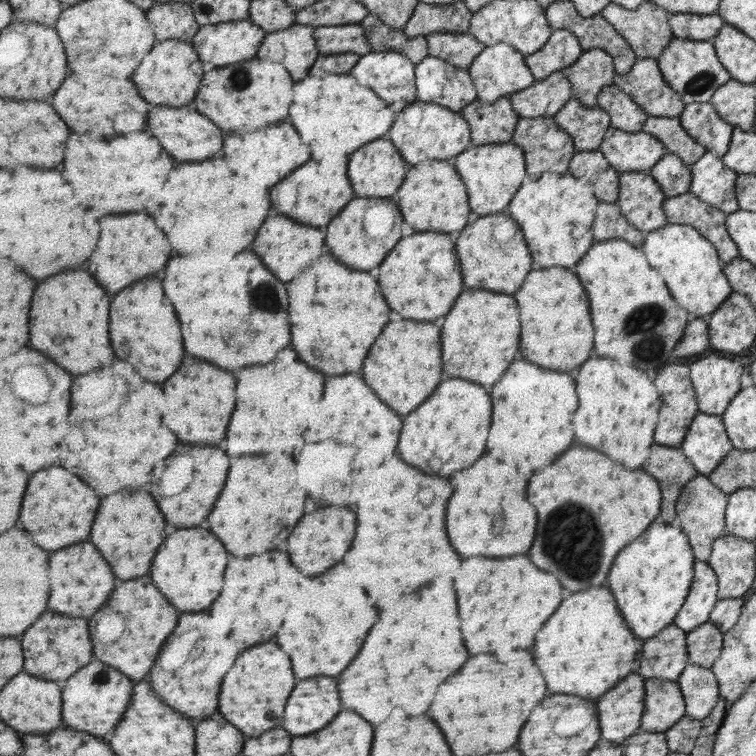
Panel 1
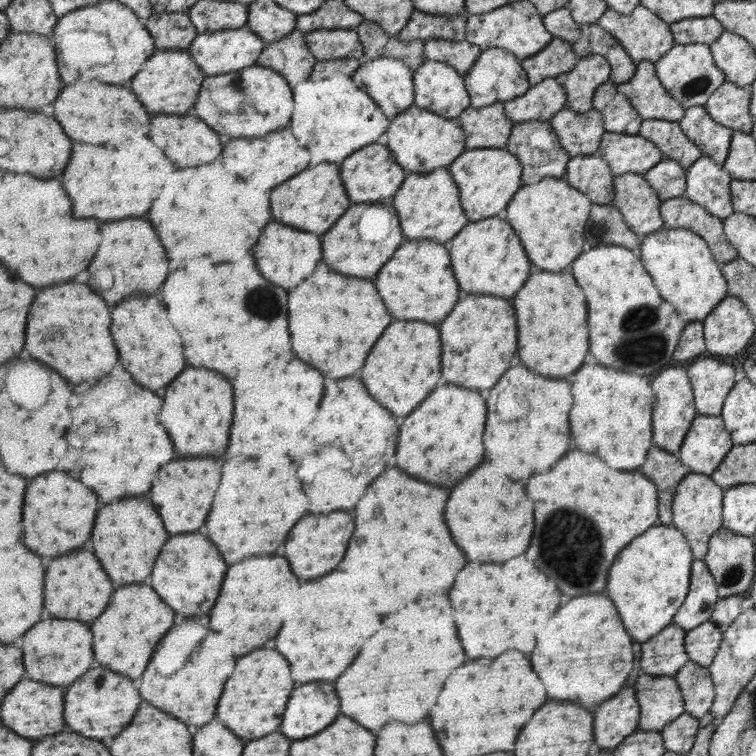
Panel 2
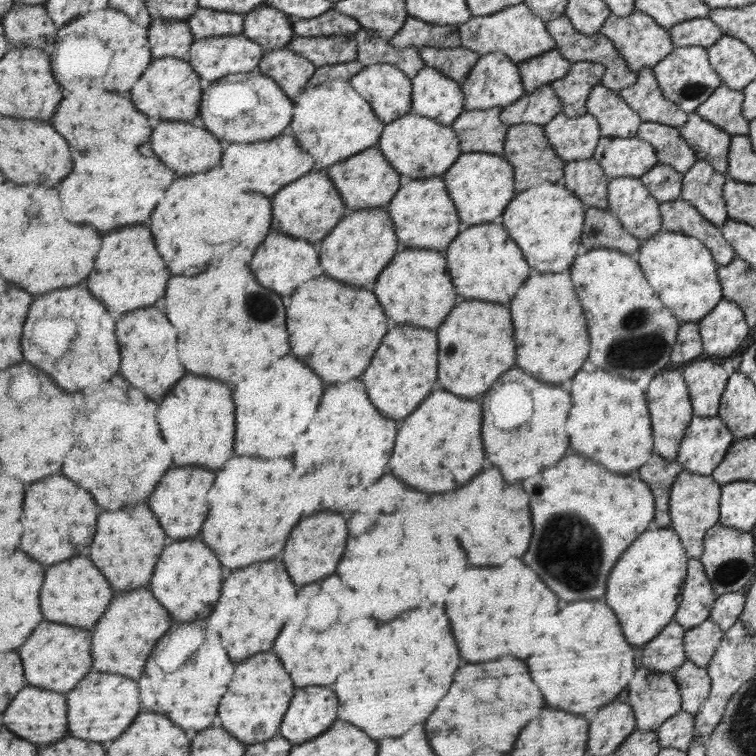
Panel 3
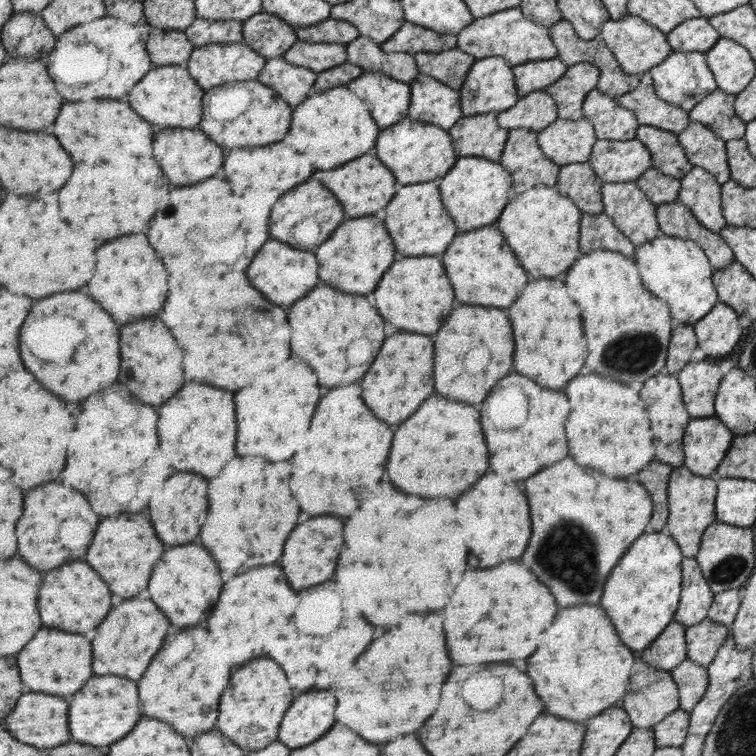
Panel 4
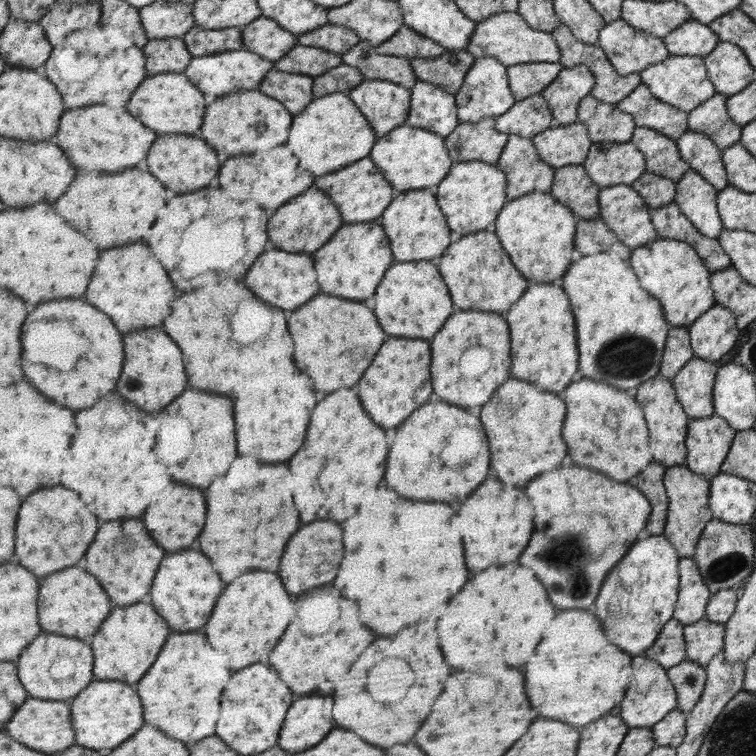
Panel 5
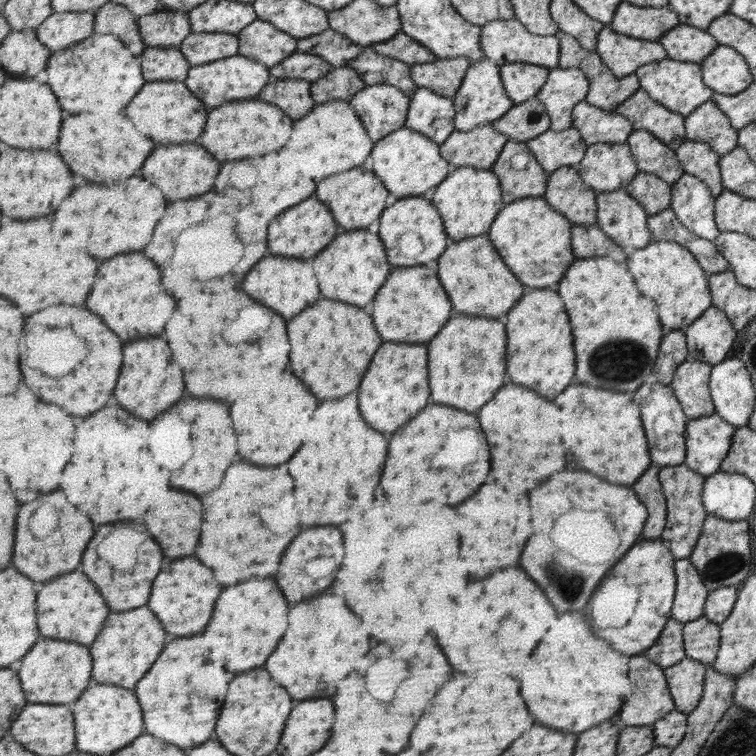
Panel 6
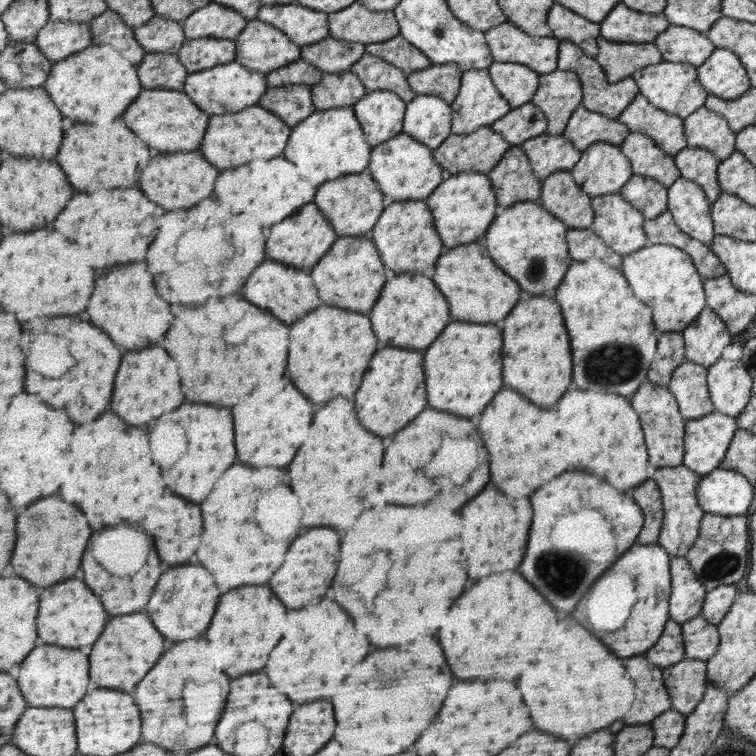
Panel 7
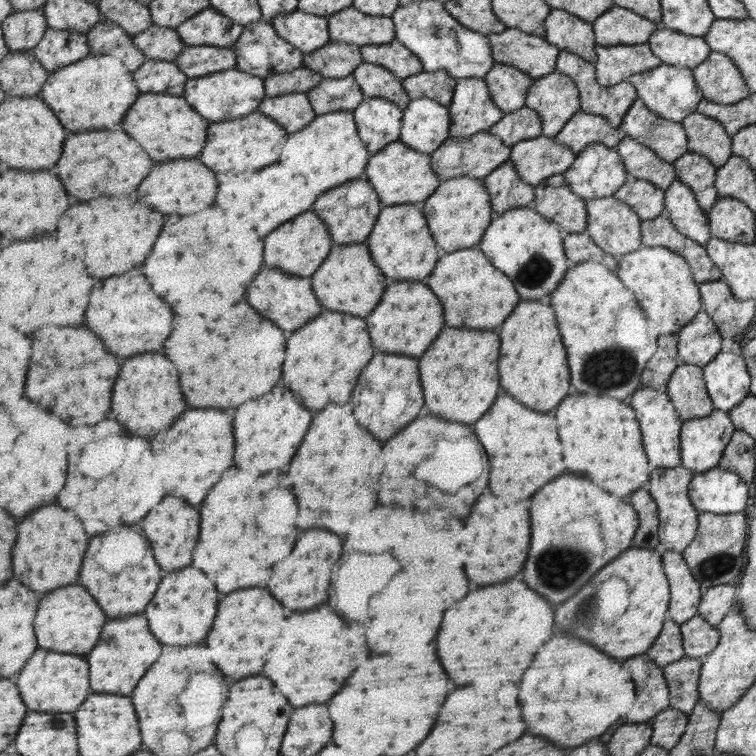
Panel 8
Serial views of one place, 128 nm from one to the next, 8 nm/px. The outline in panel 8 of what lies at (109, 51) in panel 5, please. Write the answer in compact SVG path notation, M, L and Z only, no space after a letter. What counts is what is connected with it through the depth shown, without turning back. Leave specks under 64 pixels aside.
M92 54L79 62L51 72L40 96L53 110L57 118L65 122L65 128L73 132L85 130L111 130L123 122L127 110L135 104L142 91L137 86L134 73L125 63L110 54Z

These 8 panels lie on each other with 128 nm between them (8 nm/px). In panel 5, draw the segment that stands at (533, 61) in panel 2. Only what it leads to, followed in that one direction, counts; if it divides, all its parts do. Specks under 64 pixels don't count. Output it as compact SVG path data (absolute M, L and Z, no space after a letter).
M531 62L508 67L508 77L517 101L542 93L557 77L563 66L560 62Z

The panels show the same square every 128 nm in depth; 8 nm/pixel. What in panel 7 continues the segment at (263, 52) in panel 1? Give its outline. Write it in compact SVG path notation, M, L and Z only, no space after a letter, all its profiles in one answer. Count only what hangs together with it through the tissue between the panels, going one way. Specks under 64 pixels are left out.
M305 84L268 87L258 104L280 115L289 126L297 126L316 111L312 87Z

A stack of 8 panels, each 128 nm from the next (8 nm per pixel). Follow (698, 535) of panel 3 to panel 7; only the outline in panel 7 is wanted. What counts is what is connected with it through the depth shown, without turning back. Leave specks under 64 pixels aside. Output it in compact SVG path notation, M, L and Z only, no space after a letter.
M685 465L665 466L655 468L651 479L656 482L663 502L663 524L660 526L659 540L656 544L664 547L668 554L684 557L697 538L699 523L704 515L695 498L696 484L700 475L689 470Z

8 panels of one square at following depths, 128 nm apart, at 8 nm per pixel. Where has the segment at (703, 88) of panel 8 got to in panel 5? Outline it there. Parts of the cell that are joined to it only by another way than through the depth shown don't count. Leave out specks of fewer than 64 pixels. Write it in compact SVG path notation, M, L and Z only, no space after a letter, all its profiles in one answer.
M718 41L702 61L709 82L717 93L737 94L755 78L743 51L731 42Z

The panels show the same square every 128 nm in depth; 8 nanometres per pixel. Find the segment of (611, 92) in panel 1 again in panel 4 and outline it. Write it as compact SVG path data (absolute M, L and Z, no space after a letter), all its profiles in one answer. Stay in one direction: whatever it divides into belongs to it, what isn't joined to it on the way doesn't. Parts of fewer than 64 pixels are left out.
M598 88L593 89L585 99L584 118L591 119L597 138L605 140L631 140L641 125L633 111Z

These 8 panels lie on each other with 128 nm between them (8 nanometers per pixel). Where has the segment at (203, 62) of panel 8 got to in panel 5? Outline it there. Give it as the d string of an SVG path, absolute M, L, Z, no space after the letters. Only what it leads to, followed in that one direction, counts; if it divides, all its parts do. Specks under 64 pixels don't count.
M196 24L183 39L194 57L244 48L243 30L235 27L211 30Z

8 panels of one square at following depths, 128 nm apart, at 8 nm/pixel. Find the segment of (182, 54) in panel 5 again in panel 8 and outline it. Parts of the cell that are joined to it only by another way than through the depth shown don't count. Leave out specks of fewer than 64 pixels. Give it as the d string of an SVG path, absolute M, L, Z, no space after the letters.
M159 58L147 59L134 72L137 86L143 93L171 94L184 97L189 76L177 63Z

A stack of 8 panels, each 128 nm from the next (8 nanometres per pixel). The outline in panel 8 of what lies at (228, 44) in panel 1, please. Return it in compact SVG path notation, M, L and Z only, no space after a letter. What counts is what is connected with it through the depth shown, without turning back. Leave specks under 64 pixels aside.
M233 68L206 74L204 77L189 78L184 97L199 114L213 123L235 120L255 113L267 96L264 78Z

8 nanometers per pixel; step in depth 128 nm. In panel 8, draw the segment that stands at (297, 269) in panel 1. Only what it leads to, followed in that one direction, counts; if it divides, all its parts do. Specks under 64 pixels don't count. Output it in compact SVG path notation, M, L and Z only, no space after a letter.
M263 268L261 274L253 280L253 286L249 286L249 304L255 310L261 310L265 318L277 322L277 326L281 326L285 332L295 332L325 309L315 298L311 278L297 278L293 274L289 276L277 268Z

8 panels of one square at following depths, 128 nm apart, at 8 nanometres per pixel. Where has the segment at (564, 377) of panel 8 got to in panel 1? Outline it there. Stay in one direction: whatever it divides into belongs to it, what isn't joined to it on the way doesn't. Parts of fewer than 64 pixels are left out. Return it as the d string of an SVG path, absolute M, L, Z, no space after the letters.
M561 266L533 270L525 286L517 290L515 298L521 306L523 356L549 370L571 372L581 368L581 364L591 356L595 328L591 322L589 296L579 278Z

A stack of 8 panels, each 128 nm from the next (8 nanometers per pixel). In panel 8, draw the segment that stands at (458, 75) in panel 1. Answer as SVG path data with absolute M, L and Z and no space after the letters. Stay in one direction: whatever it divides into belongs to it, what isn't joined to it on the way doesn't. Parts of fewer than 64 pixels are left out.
M421 97L404 109L404 125L400 141L413 150L430 155L450 137L452 115L449 107L436 99Z

